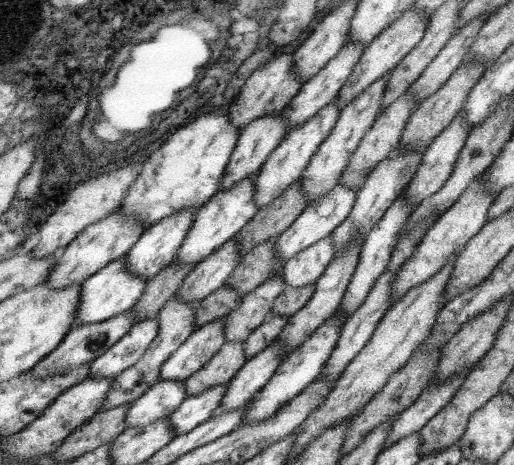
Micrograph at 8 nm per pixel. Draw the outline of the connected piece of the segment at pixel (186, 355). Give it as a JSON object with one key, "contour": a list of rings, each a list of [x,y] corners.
{"contour":[[[217,318],[209,324],[201,325],[181,345],[174,356],[162,365],[160,380],[181,381],[209,364],[214,356],[226,344],[226,321]]]}

